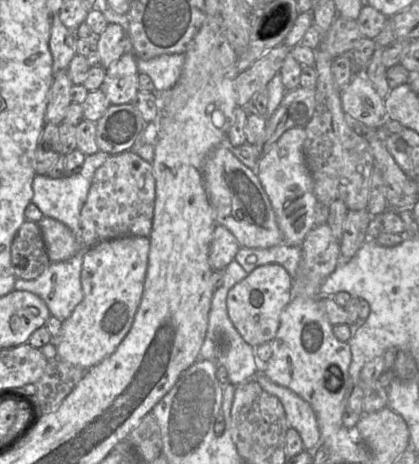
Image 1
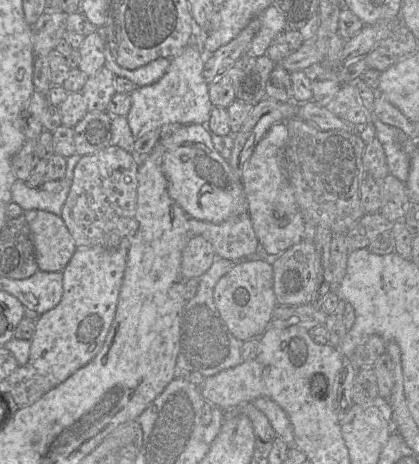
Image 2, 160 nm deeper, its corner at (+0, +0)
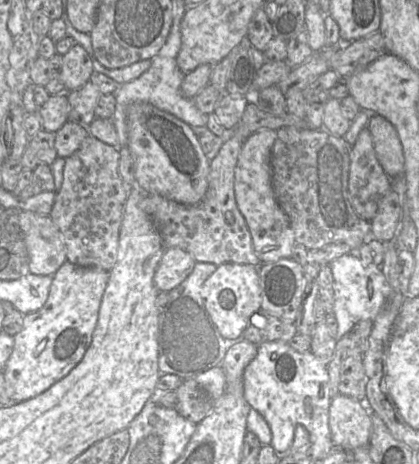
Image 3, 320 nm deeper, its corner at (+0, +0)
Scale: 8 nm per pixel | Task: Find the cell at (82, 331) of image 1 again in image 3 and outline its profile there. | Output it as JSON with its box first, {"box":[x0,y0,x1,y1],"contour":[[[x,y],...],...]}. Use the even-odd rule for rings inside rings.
{"box":[3,261,108,402],"contour":[[[68,261],[56,271],[45,304],[38,311],[24,315],[22,329],[14,335],[13,350],[3,370],[11,402],[22,402],[43,393],[82,360],[92,341],[108,279],[108,271]]]}

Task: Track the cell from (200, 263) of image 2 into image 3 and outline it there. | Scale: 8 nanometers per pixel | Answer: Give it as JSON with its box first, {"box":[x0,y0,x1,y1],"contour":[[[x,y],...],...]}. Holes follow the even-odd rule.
{"box":[154,248,196,292],"contour":[[[165,248],[154,273],[154,285],[159,292],[169,292],[177,287],[192,271],[196,260],[186,251]]]}

